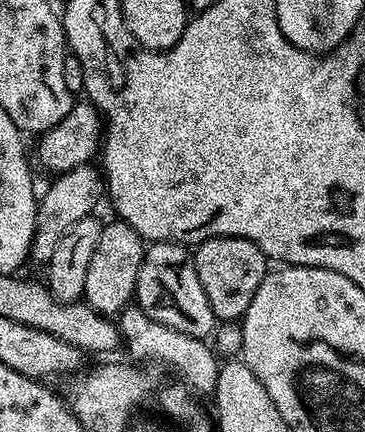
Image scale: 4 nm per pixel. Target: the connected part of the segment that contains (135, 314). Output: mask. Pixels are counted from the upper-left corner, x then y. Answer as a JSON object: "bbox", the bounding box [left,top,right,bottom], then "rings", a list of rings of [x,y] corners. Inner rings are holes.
{"bbox":[116,306,220,393],"rings":[[[131,306],[125,308],[123,312],[119,312],[116,317],[116,323],[124,348],[126,344],[127,350],[135,356],[131,356],[135,361],[150,362],[146,360],[155,360],[158,364],[167,364],[168,367],[175,368],[179,372],[177,375],[195,393],[213,393],[218,381],[220,360],[216,355],[215,349],[211,345],[210,349],[203,337],[189,336],[180,330],[172,330],[172,326],[164,326],[164,322],[156,322],[156,318],[148,318],[148,314],[137,306]]]}

